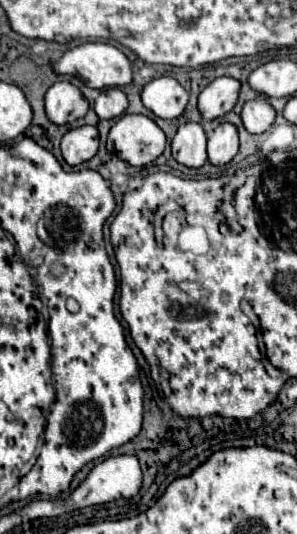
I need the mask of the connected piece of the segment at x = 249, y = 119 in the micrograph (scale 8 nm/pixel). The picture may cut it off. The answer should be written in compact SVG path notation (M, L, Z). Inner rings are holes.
M255 98L255 100L245 102L241 118L243 118L243 124L245 124L247 132L263 134L275 122L275 110L267 100Z

